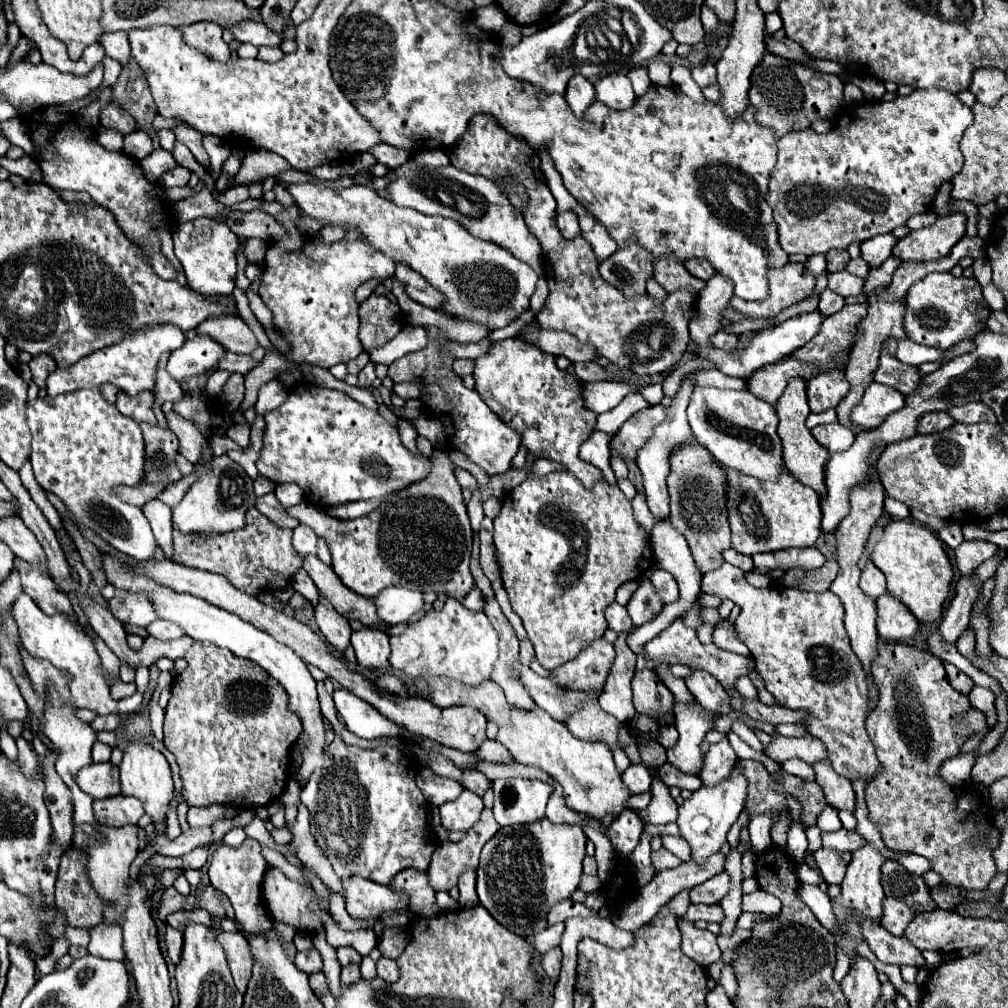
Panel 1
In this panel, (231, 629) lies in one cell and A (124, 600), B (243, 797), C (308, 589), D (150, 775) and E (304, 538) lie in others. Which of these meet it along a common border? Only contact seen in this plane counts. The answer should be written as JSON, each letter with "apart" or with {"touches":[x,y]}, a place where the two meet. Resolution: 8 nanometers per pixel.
{"A":{"touches":[142,594]},"B":{"touches":[262,670]},"C":"apart","D":"apart","E":"apart"}

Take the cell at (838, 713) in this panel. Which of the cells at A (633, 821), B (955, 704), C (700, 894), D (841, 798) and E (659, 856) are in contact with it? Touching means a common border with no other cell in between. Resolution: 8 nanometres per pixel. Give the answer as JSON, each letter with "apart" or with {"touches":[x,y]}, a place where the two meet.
{"A":"apart","B":{"touches":[873,745]},"C":"apart","D":{"touches":[835,770]},"E":"apart"}

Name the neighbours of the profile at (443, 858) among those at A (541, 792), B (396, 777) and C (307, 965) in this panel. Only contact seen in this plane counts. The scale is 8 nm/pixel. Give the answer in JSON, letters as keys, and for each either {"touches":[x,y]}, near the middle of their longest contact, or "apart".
{"A":{"touches":[494,817]},"B":{"touches":[430,857]},"C":"apart"}

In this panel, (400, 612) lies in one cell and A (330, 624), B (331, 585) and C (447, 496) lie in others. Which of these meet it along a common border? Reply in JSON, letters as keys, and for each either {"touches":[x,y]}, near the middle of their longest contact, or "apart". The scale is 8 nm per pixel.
{"A":"apart","B":{"touches":[376,613]},"C":{"touches":[401,587]}}

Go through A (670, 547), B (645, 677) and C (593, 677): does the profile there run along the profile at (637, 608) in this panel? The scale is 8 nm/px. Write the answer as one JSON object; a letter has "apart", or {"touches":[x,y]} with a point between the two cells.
{"A":{"touches":[655,616]},"B":"apart","C":"apart"}

